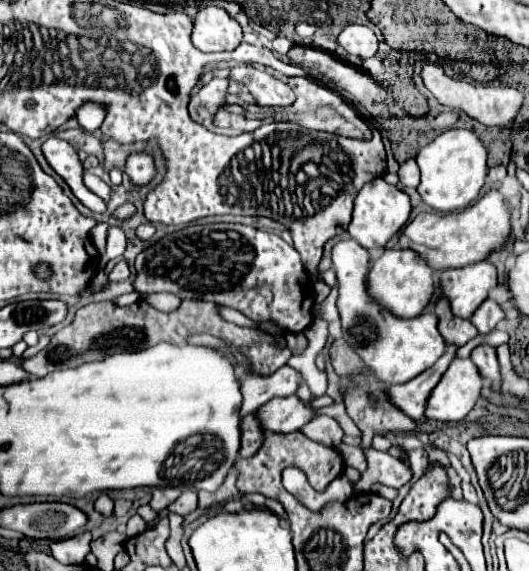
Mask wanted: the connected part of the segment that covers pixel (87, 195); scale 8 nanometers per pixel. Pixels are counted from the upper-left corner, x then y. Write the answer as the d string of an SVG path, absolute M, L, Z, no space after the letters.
M50 136L44 144L42 144L42 152L48 160L48 164L54 168L54 172L70 186L72 194L92 212L106 212L106 202L96 196L94 192L90 192L84 186L82 174L84 174L84 166L78 158L78 152L64 140Z

